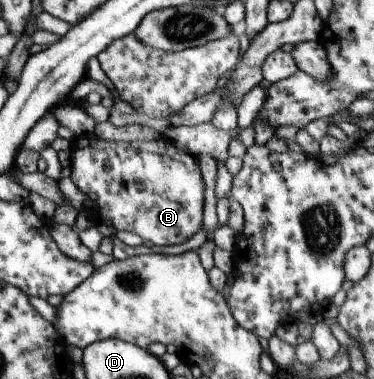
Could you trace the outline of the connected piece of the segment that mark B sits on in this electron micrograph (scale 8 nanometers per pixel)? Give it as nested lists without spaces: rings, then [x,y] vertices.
[[[84,137],[73,144],[69,167],[73,185],[94,203],[96,216],[106,217],[116,231],[131,231],[161,247],[183,243],[202,229],[199,167],[163,137],[129,143]]]

